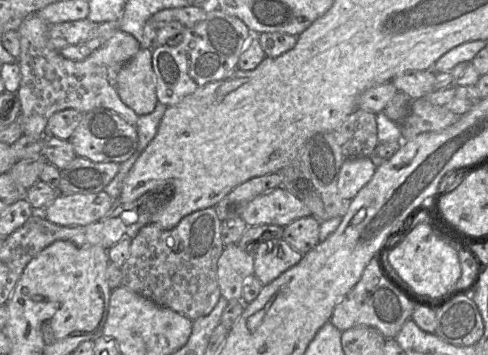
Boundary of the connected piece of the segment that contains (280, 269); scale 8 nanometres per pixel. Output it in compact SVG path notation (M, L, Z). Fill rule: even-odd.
M279 239L270 244L270 249L266 246L258 248L254 254L254 273L263 285L267 285L279 277L283 272L295 266L303 257L303 254L293 249L286 241Z

